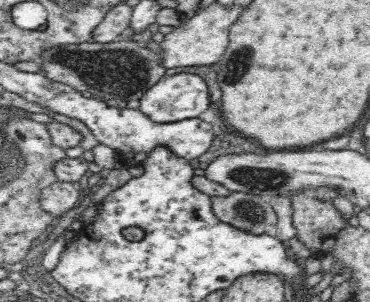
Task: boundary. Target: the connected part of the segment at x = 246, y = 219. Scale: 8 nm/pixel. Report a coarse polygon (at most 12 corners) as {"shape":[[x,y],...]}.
{"shape":[[213,196],[221,221],[253,235],[277,223],[268,198]]}

